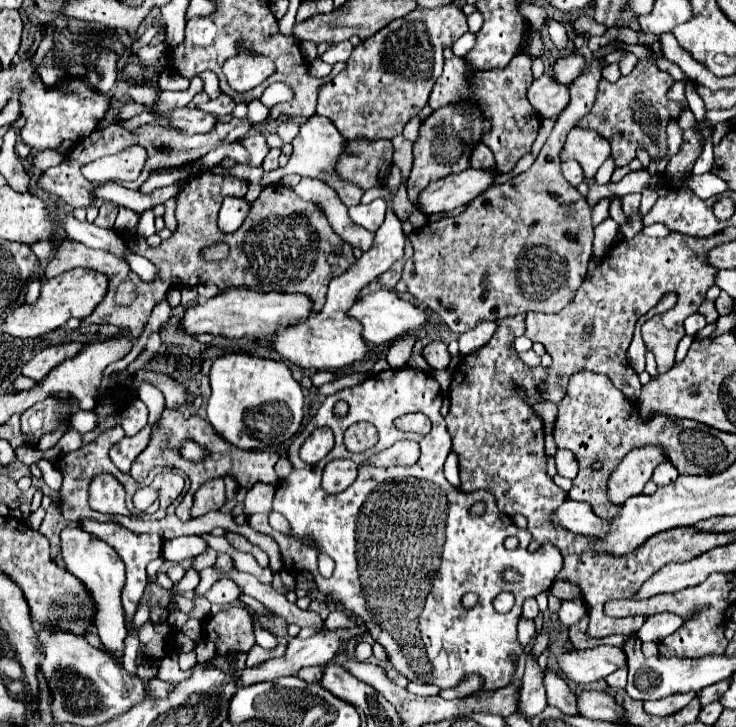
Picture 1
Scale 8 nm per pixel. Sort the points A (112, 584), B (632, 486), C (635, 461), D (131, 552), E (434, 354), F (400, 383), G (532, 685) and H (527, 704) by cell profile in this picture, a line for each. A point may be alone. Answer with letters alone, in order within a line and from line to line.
A
B C
D
E
F
G H

